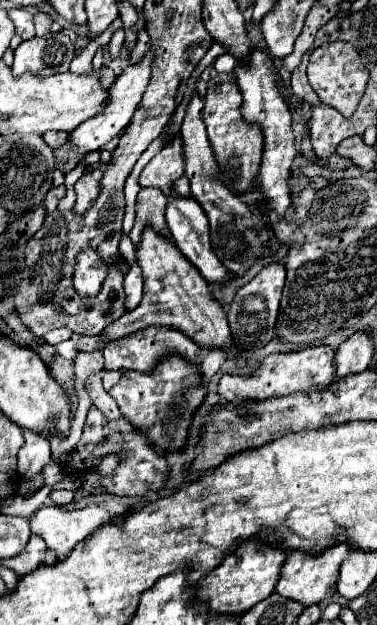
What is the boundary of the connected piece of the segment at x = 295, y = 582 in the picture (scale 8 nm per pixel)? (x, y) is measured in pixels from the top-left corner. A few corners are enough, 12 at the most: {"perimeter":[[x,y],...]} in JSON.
{"perimeter":[[352,548],[290,552],[276,592],[302,606],[336,592]]}

